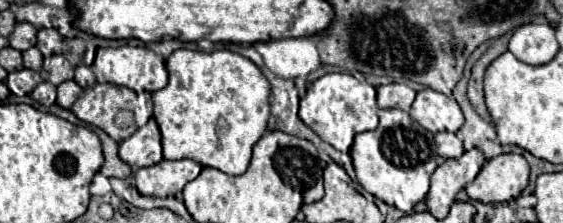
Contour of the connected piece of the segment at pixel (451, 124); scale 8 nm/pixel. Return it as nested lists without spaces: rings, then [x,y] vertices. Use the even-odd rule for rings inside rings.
[[[425,88],[417,92],[417,98],[409,110],[411,118],[419,122],[425,130],[437,134],[437,132],[457,132],[465,118],[455,102],[455,98],[445,96],[441,92],[435,92],[431,88]]]

